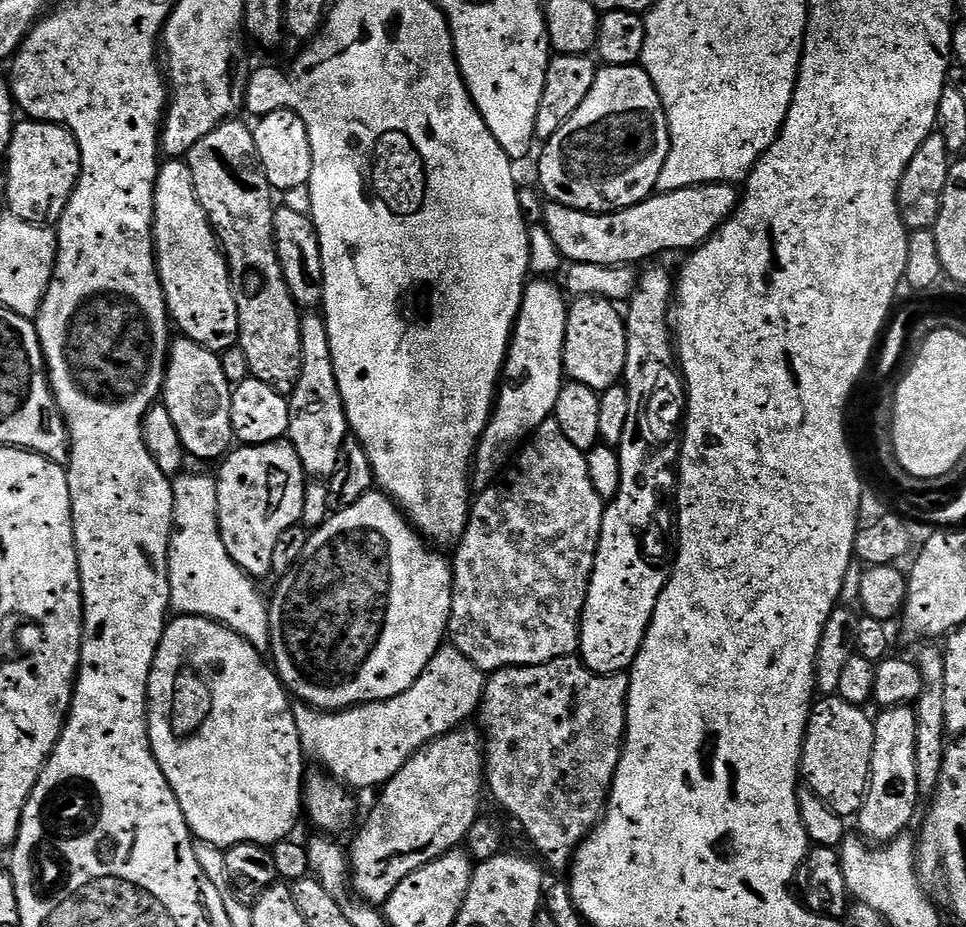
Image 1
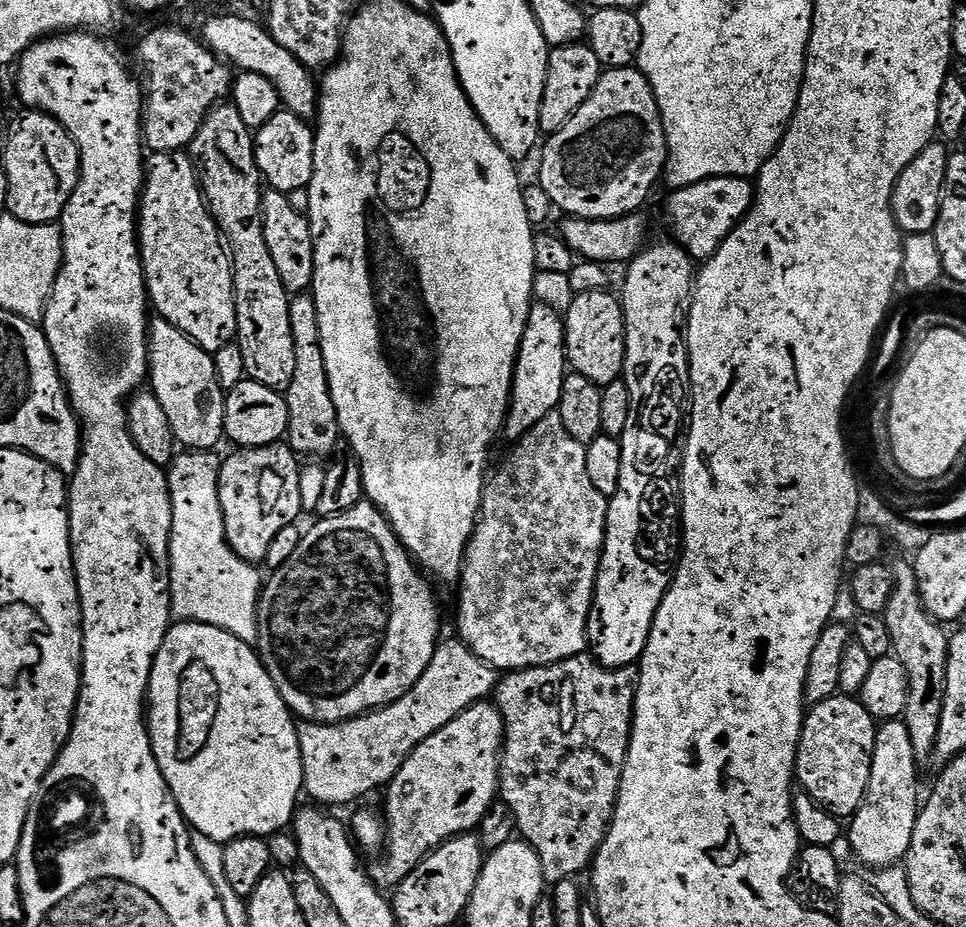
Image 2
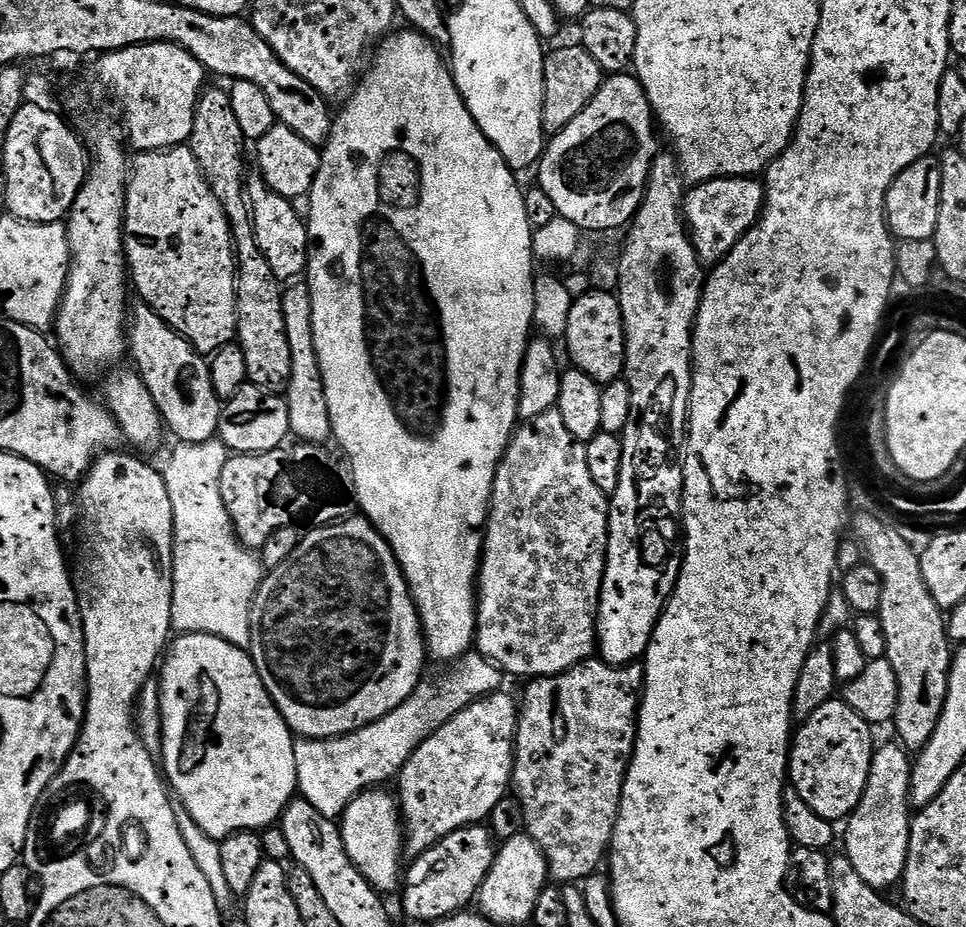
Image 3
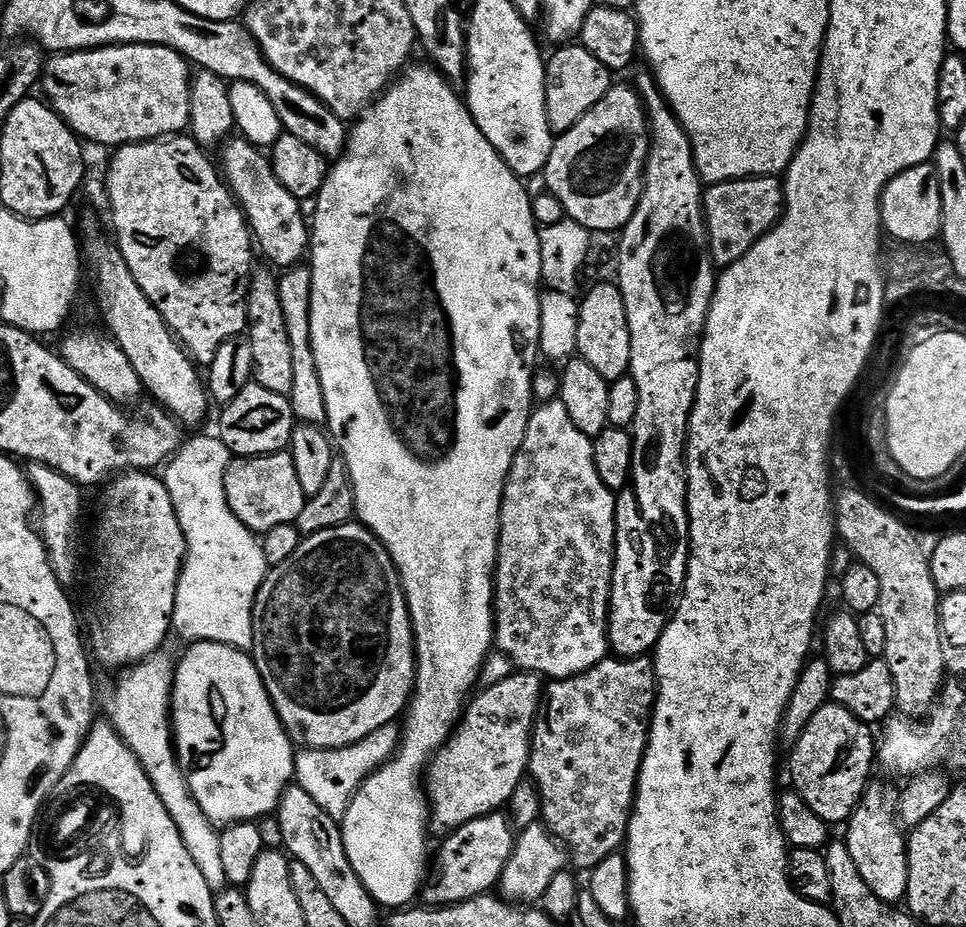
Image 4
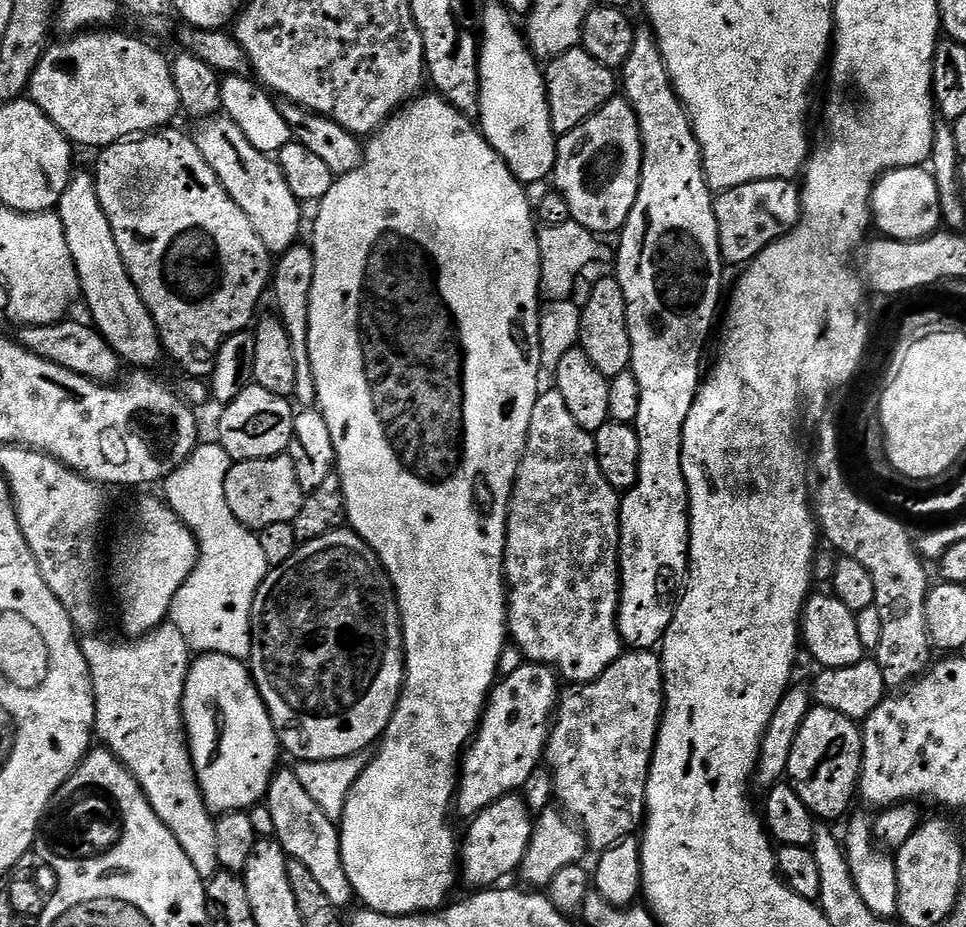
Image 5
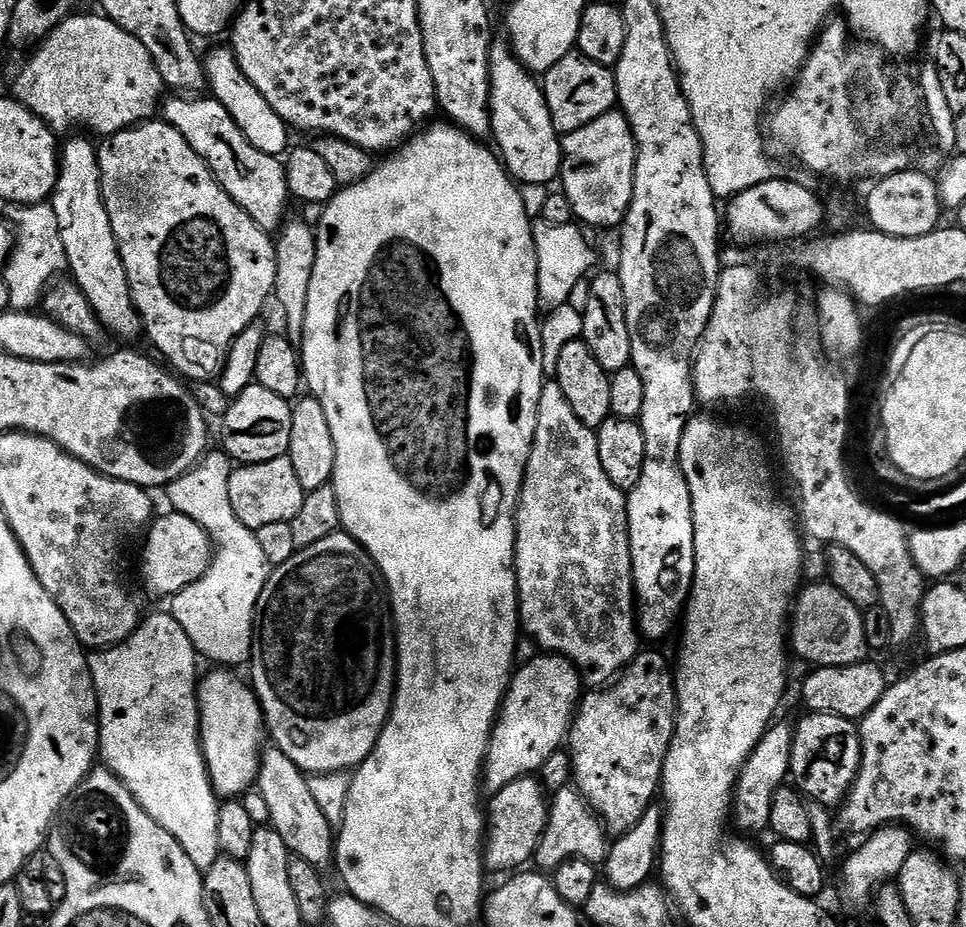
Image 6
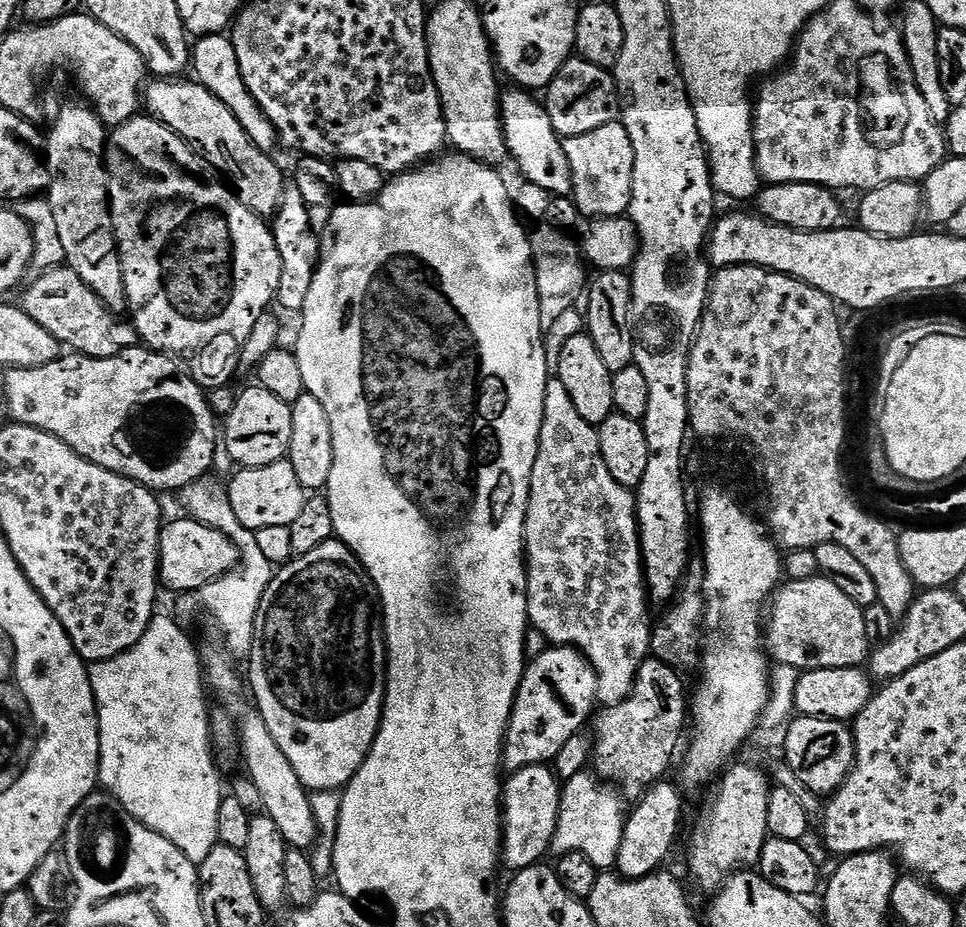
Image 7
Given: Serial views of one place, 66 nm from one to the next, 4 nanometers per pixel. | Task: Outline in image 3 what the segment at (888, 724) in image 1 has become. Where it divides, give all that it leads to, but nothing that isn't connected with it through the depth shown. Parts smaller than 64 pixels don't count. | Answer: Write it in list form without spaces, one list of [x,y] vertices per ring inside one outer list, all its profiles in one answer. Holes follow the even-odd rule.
[[[899,743],[884,744],[872,754],[870,778],[866,790],[846,821],[848,829],[842,832],[844,848],[848,851],[847,863],[871,888],[885,890],[901,883],[910,846],[910,778],[912,760],[909,753]]]

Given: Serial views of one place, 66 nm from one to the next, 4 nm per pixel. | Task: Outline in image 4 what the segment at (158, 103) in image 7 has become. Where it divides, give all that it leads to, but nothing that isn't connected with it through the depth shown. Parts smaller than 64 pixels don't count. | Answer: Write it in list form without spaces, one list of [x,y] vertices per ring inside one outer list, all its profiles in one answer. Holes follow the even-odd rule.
[[[229,138],[224,141],[219,152],[218,164],[222,169],[223,179],[247,219],[259,255],[261,252],[273,264],[273,269],[287,270],[297,267],[310,248],[310,224],[306,219],[306,212],[304,216],[300,209],[303,208],[301,200],[290,194],[290,190],[286,190],[282,182],[278,182],[269,157],[250,141]]]

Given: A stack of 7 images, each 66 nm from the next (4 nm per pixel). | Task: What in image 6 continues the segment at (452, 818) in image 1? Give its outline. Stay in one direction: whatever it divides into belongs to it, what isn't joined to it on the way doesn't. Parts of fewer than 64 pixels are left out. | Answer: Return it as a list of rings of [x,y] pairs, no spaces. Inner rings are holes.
[[[536,654],[529,664],[515,669],[500,704],[492,737],[488,743],[488,759],[484,761],[482,784],[489,793],[500,792],[510,782],[539,773],[550,754],[561,751],[576,706],[582,699],[582,677],[563,656]]]

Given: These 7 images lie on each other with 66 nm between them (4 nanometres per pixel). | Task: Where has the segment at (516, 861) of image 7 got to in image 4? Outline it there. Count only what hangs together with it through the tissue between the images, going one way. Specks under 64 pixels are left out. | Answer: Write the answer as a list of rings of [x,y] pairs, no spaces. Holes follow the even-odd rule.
[[[503,811],[492,812],[489,816],[466,822],[449,836],[452,837],[441,846],[440,853],[437,856],[435,853],[434,863],[430,868],[430,879],[422,888],[423,903],[428,906],[461,904],[464,900],[473,900],[476,896],[491,893],[499,885],[504,864],[508,861],[508,856],[516,844],[514,829]]]

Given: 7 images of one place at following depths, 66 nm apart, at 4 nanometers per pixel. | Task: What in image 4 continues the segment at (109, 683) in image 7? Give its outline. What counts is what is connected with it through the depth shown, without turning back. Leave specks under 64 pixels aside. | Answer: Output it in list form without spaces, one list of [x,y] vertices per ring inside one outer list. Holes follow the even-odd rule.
[[[164,650],[155,652],[121,675],[124,677],[108,696],[106,720],[146,770],[158,798],[162,798],[170,818],[174,818],[174,826],[178,826],[182,842],[186,842],[186,850],[190,850],[190,858],[194,858],[198,870],[202,870],[206,886],[210,886],[213,893],[223,892],[229,882],[222,863],[220,832],[217,825],[202,814],[198,802],[194,802],[188,780],[176,761],[176,746],[172,739],[172,679],[176,676],[176,660],[166,653]]]

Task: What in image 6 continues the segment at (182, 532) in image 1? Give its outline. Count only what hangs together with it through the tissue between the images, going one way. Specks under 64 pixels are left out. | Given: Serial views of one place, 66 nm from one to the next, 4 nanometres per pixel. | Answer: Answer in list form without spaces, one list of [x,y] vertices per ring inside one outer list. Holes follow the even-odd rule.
[[[209,451],[196,467],[191,468],[185,476],[180,476],[173,484],[167,485],[168,500],[179,515],[190,518],[206,532],[212,540],[214,549],[212,564],[198,582],[186,586],[170,600],[170,611],[178,626],[186,632],[186,638],[196,648],[201,657],[213,660],[216,666],[232,666],[228,664],[247,665],[252,658],[252,619],[256,617],[258,598],[268,581],[270,566],[266,562],[266,554],[262,554],[262,546],[258,546],[258,538],[253,529],[247,528],[234,514],[234,506],[230,506],[230,474],[233,461],[223,451]]]

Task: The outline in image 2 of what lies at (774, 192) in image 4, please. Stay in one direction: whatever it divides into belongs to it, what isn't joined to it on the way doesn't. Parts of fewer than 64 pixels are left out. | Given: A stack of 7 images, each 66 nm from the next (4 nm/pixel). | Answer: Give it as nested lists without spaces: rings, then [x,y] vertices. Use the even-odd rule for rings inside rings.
[[[711,176],[709,180],[694,182],[671,193],[664,216],[668,219],[671,239],[679,244],[693,261],[709,260],[726,242],[726,238],[744,221],[754,199],[754,184],[743,176]]]

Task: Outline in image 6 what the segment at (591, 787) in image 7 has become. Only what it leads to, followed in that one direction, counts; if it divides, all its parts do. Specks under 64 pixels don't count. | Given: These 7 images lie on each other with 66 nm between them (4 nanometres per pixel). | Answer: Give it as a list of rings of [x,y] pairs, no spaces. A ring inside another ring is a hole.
[[[569,786],[558,790],[551,797],[548,818],[536,844],[534,864],[540,870],[555,870],[559,864],[565,864],[567,860],[585,860],[600,866],[608,855],[609,847],[610,840],[605,833],[604,825],[600,823],[596,813],[584,803],[575,787]]]

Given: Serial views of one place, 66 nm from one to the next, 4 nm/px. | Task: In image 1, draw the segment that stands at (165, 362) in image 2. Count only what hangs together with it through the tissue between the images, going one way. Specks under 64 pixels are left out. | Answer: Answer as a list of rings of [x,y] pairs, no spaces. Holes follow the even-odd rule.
[[[187,338],[173,339],[168,349],[168,367],[164,369],[162,403],[174,418],[174,427],[189,457],[219,461],[233,447],[234,437],[230,422],[230,402],[233,385],[222,370],[217,353],[198,346]]]

